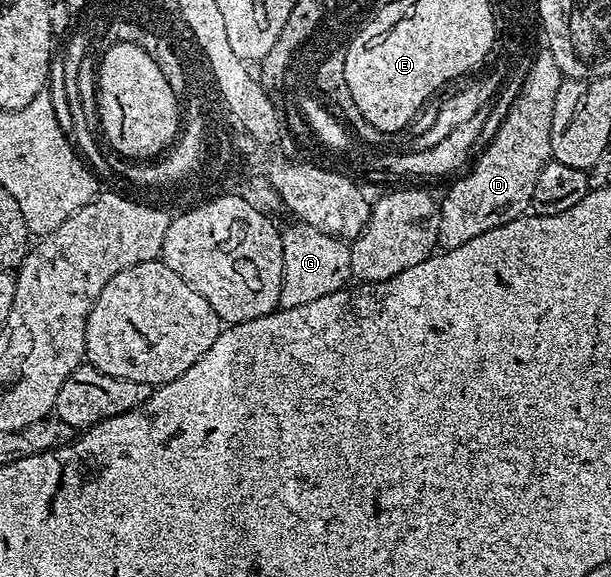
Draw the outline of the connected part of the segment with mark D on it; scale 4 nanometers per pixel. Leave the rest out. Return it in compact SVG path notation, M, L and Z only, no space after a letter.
M549 51L541 52L533 54L510 110L503 115L486 150L477 154L478 162L476 157L469 166L470 173L463 172L447 191L446 198L441 198L438 244L443 250L460 247L468 239L484 235L484 231L527 216L536 179L540 179L540 171L552 159L552 107L556 107L556 91L564 80L556 59L552 59Z

